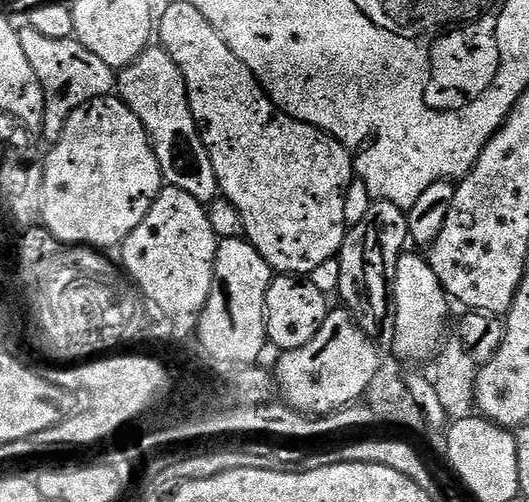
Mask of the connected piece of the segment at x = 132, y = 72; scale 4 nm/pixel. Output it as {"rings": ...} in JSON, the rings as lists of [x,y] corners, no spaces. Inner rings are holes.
{"rings":[[[163,46],[148,47],[145,53],[141,53],[141,57],[137,57],[137,61],[118,72],[117,95],[151,136],[151,148],[155,151],[157,165],[161,165],[164,184],[182,189],[189,193],[189,197],[204,205],[220,198],[213,161],[209,161],[209,153],[201,141],[193,113],[189,109],[185,77],[181,77],[177,61],[169,57]]]}

